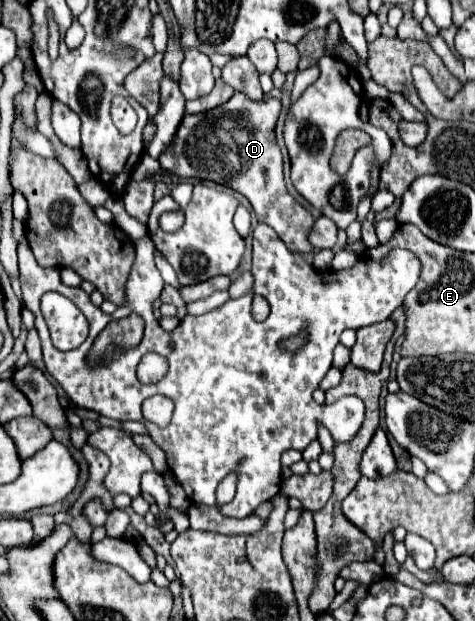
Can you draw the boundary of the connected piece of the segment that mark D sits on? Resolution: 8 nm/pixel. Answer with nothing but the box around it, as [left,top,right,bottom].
[160,92,314,254]

